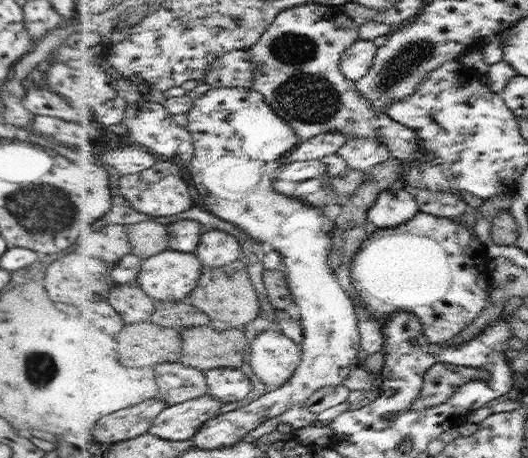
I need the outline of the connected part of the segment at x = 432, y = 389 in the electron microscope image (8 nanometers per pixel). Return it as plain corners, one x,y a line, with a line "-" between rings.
436,363
424,375
424,389
416,397
412,411
430,409
444,403
460,386
474,380
490,380
491,374
482,369

